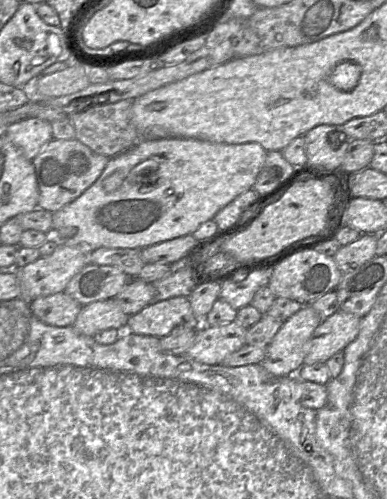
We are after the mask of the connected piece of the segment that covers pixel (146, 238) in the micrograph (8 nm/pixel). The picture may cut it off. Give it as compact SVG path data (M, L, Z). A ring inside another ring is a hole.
M168 137L163 139L140 139L133 147L121 154L111 157L105 169L97 180L87 188L78 198L65 205L60 210L53 212L53 234L50 238L56 238L60 243L87 247L90 250L97 248L145 248L163 241L171 240L181 236L192 235L200 224L211 220L226 205L232 202L237 196L249 189L253 189L256 178L264 166L267 151L256 142L243 144L225 144L210 141L203 141L192 138ZM115 171L124 173L124 182L121 187L111 193L103 189L104 180Z

